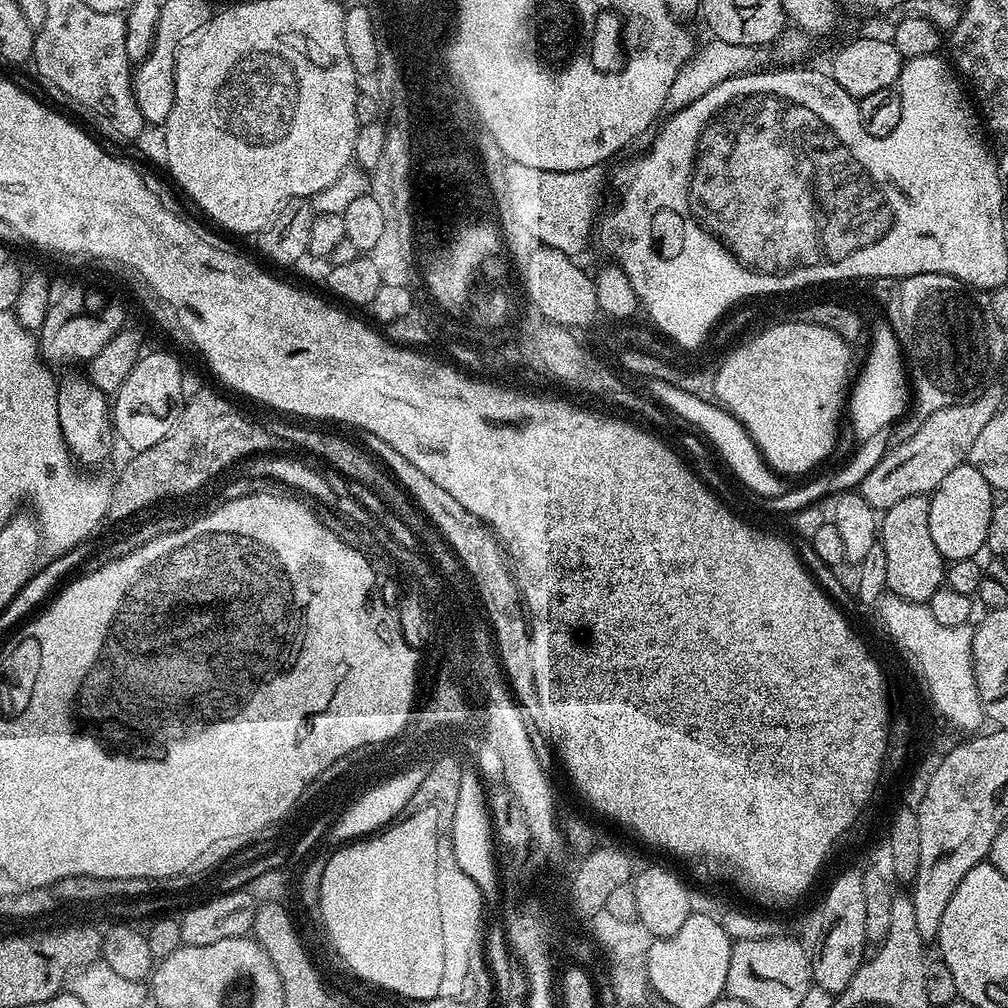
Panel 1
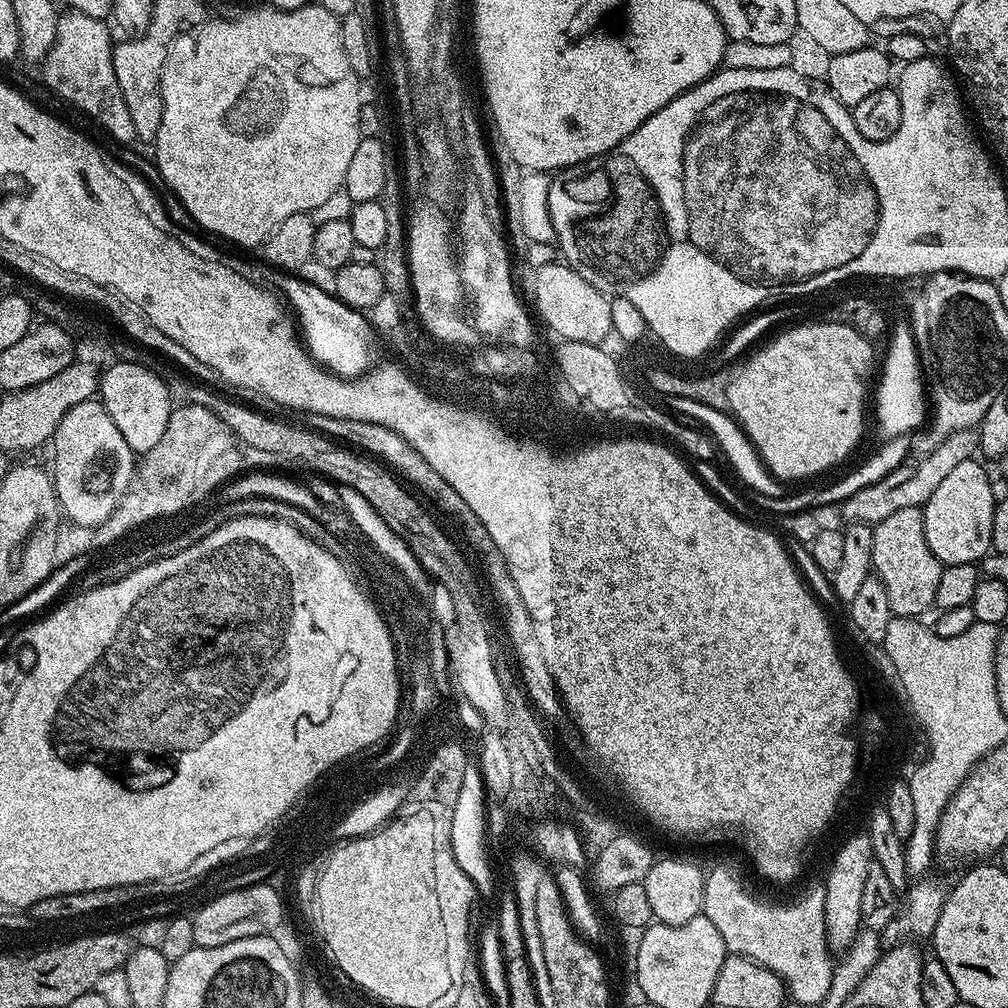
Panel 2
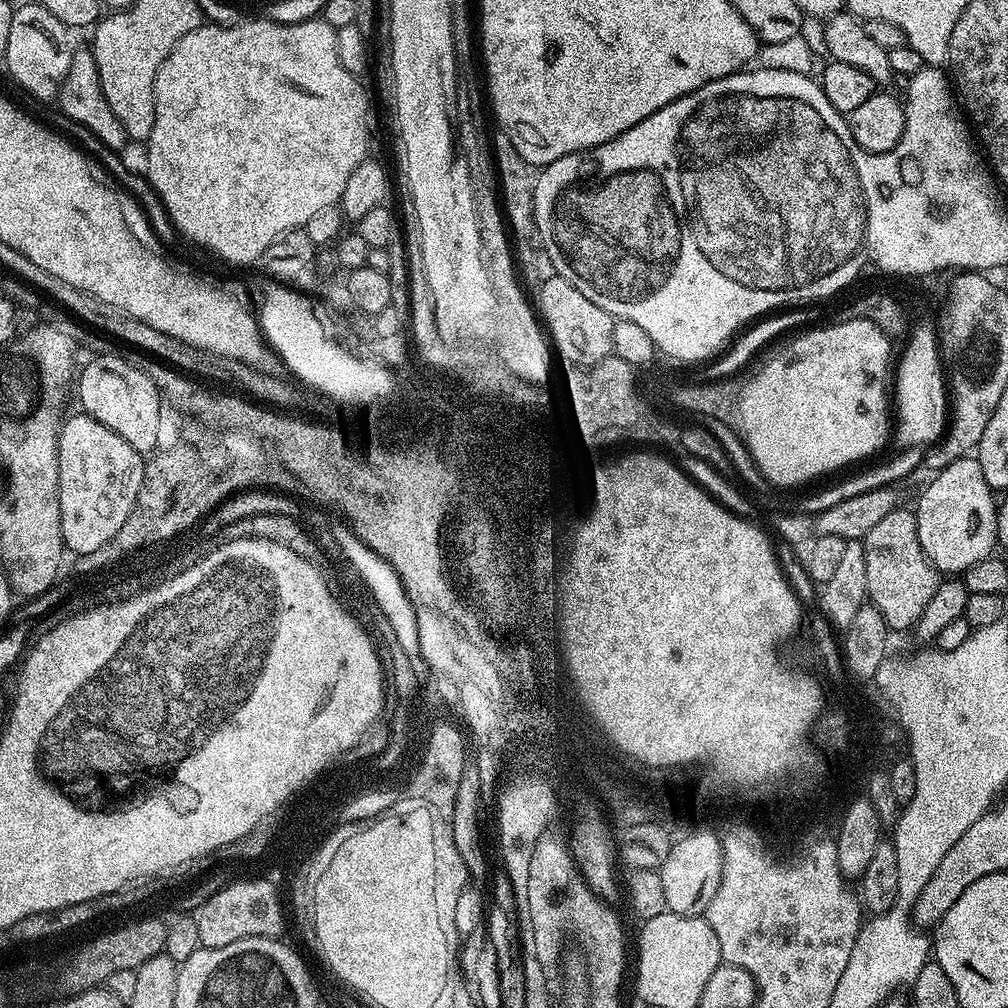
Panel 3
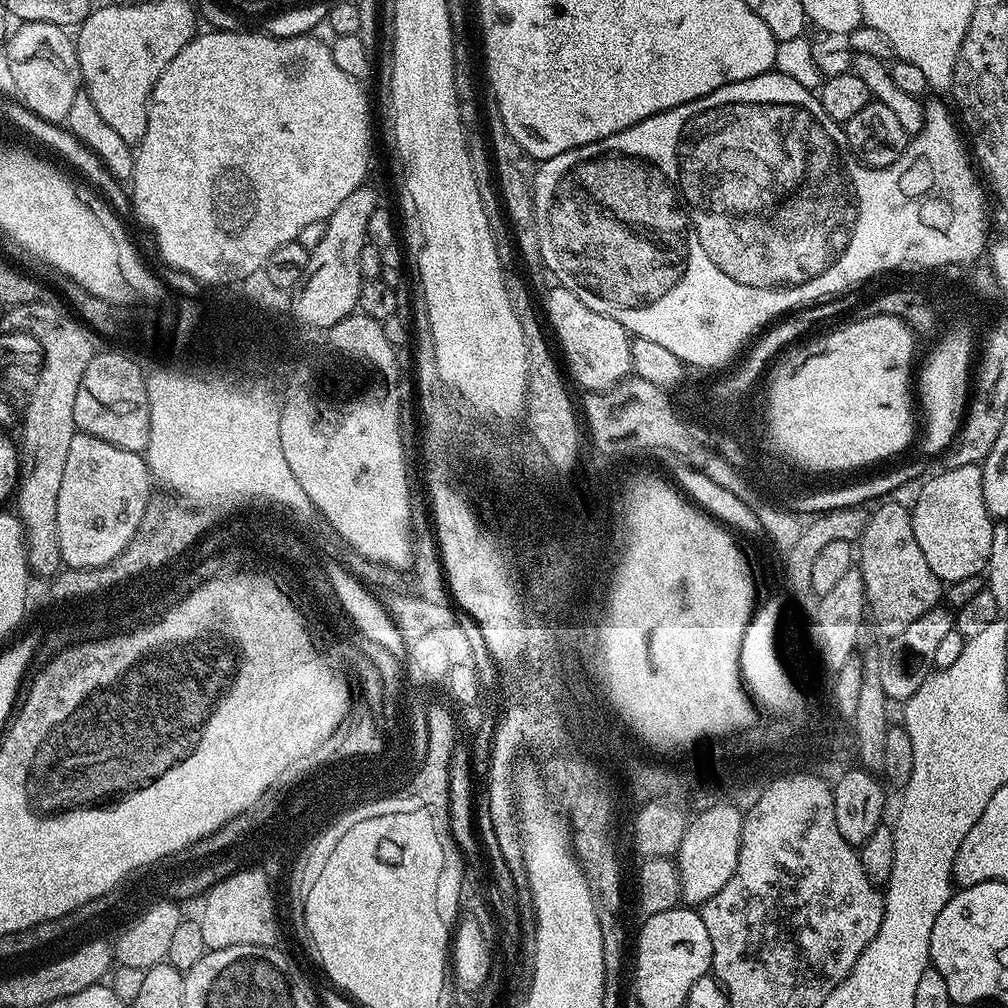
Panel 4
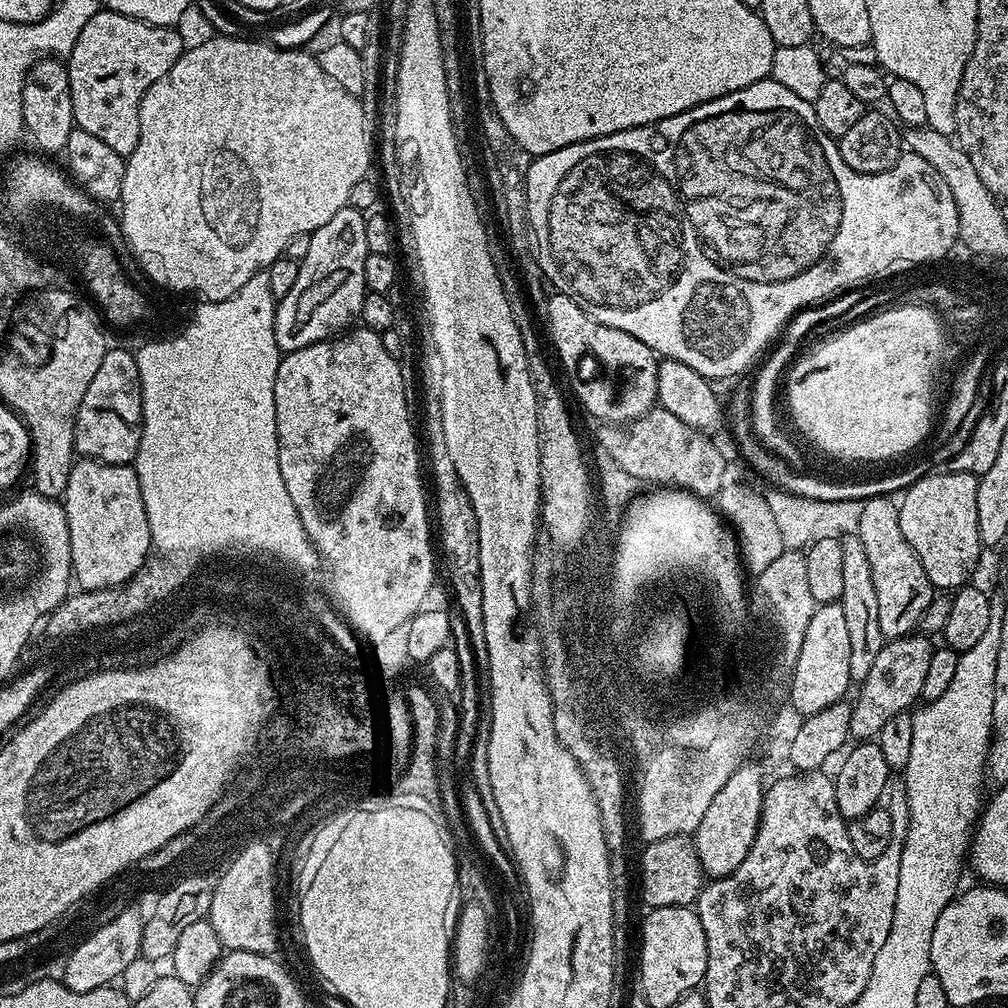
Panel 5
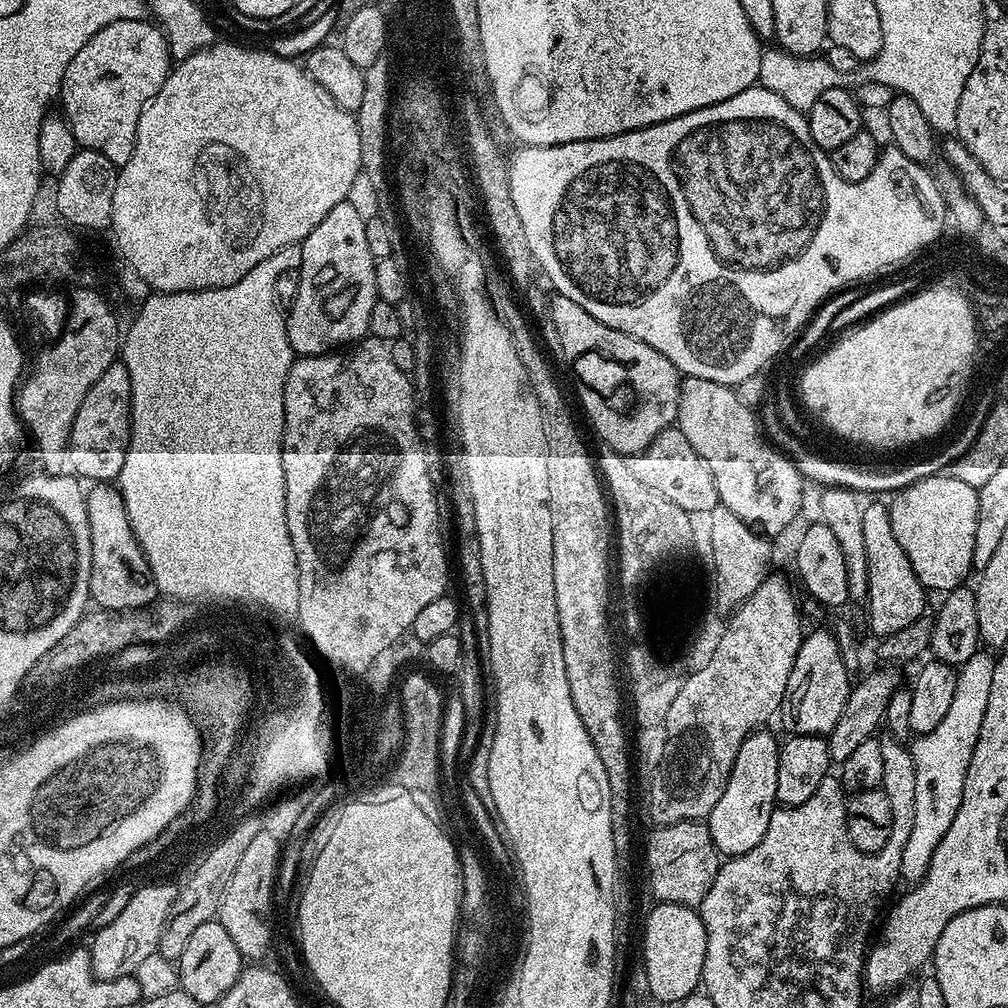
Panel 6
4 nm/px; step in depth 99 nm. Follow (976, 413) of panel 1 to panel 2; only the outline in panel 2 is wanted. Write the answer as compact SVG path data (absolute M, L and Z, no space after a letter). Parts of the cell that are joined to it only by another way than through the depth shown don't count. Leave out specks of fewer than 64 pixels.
M973 429L955 432L940 443L928 456L921 457L916 468L903 464L891 471L881 480L850 494L839 505L838 510L845 516L848 524L870 524L875 526L882 518L890 518L890 514L898 510L923 508L939 483L954 470L959 463L973 459L979 451L979 433Z

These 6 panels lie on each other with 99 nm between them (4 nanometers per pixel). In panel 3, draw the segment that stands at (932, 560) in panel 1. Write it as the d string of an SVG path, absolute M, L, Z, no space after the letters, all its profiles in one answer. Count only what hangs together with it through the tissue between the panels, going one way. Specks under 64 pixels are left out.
M897 506L864 535L866 550L866 590L868 600L886 618L893 633L911 629L922 618L922 610L934 598L942 576L926 558L918 542L918 522L911 507Z

